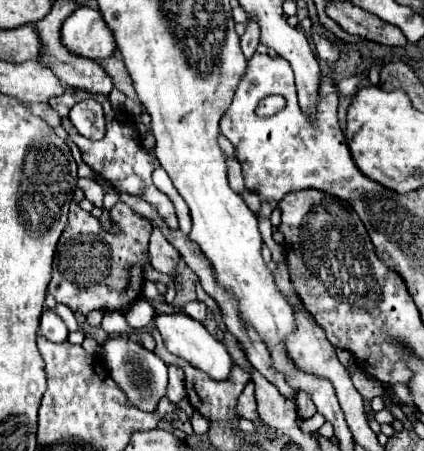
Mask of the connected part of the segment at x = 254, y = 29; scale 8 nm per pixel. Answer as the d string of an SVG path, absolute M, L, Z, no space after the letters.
M248 17L248 25L246 25L246 31L244 31L244 35L240 37L240 43L242 43L242 51L244 51L244 55L250 59L254 53L256 53L256 47L258 47L258 43L260 43L260 29L258 29L258 25L256 25L256 21L254 19L250 19Z

